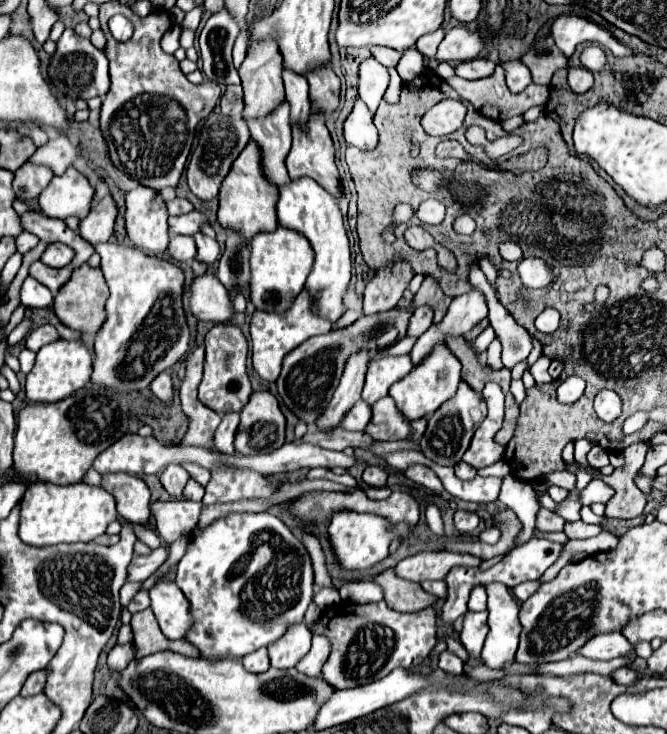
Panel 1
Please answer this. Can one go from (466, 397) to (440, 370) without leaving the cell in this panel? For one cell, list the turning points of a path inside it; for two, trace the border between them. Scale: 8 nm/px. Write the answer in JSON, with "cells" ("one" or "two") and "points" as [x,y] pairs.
{"cells":"two","points":[[427,419],[432,417],[432,414],[437,412],[438,408],[441,408],[456,395],[462,381]]}

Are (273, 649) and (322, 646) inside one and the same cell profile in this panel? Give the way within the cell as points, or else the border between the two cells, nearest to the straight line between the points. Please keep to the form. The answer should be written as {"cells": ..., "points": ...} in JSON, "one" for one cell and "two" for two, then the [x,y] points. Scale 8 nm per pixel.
{"cells":"two","points":[[296,667],[298,662],[310,651],[313,635]]}

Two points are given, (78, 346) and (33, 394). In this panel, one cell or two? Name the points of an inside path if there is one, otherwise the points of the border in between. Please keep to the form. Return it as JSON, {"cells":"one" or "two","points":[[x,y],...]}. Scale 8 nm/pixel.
{"cells":"one","points":[[49,363]]}

